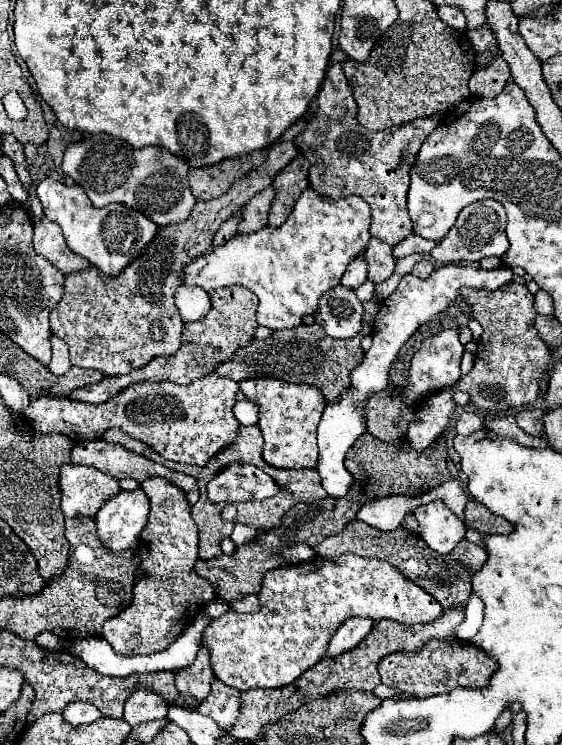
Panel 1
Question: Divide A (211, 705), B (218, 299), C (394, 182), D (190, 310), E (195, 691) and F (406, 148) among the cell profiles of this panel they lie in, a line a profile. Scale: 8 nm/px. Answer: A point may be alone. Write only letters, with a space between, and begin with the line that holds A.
A
B
C F
D
E

